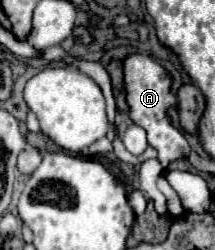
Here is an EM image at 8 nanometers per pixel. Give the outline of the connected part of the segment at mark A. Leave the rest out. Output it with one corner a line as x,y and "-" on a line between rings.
129,54
123,60
123,88
125,88
125,100
129,106
129,118
133,124
141,126
147,132
147,142
157,148
159,152
159,162
161,166
167,166
173,160
179,158
187,158
189,156
189,142
183,136
183,132
179,132
169,118
169,110
171,108
179,108
179,100
177,94
171,90
171,76
167,74
167,70
155,62
151,56
147,54

